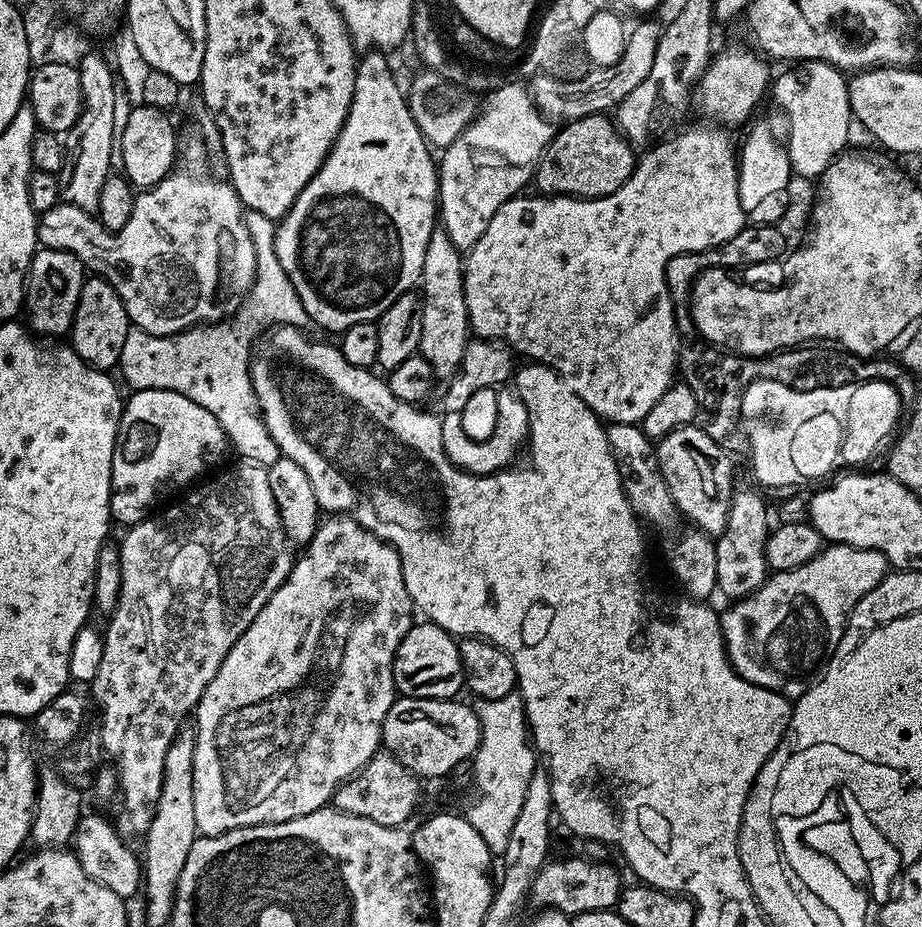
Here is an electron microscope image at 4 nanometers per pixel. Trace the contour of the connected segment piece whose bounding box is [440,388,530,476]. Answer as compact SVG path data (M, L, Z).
M507 388L498 390L498 413L496 428L490 438L481 441L478 438L470 438L464 428L463 413L447 411L440 421L442 426L442 444L446 451L446 456L450 458L456 468L464 472L473 473L475 476L489 476L494 472L507 469L515 460L516 452L520 446L529 439L529 412L523 399Z

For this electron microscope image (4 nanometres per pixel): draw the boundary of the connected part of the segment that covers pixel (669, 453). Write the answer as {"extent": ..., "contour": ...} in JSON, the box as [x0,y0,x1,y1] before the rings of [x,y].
{"extent":[655,423,734,538],"contour":[[[695,423],[666,434],[655,445],[658,466],[670,494],[685,521],[692,520],[691,527],[713,538],[726,530],[730,514],[730,502],[734,491],[732,484],[732,460],[721,444],[714,442]]]}

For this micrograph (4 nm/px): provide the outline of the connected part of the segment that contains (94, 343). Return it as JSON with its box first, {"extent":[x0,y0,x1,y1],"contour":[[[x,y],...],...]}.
{"extent":[70,277,132,371],"contour":[[[87,277],[82,293],[79,294],[70,333],[70,346],[78,356],[92,368],[97,368],[100,371],[109,371],[117,367],[123,343],[126,342],[126,334],[131,327],[132,323],[126,314],[125,306],[108,280],[105,280],[104,277]]]}

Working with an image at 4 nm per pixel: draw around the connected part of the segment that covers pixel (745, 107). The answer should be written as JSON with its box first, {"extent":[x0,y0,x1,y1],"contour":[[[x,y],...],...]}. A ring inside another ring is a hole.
{"extent":[691,47,769,125],"contour":[[[751,47],[748,48],[728,48],[725,52],[717,51],[709,60],[708,69],[701,74],[700,80],[692,89],[691,103],[694,108],[704,116],[713,116],[716,119],[713,121],[717,125],[744,123],[747,125],[748,115],[759,106],[760,99],[769,91],[769,61],[761,53]]]}

